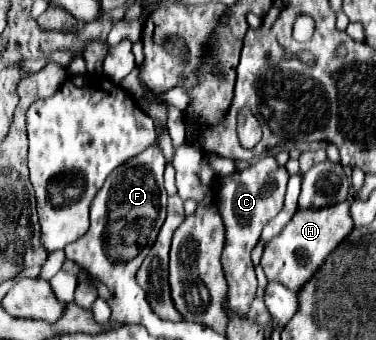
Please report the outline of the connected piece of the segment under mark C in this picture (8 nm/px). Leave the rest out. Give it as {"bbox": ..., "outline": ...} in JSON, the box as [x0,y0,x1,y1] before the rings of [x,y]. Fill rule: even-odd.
{"bbox":[215,155,289,315],"outline":[[[273,155],[259,159],[255,165],[243,169],[241,173],[233,173],[221,179],[221,187],[215,201],[219,211],[223,213],[223,221],[227,229],[221,263],[229,283],[229,309],[233,315],[247,315],[255,299],[257,277],[251,263],[251,251],[261,239],[263,227],[281,211],[287,181],[289,181],[287,169],[281,167]]]}

